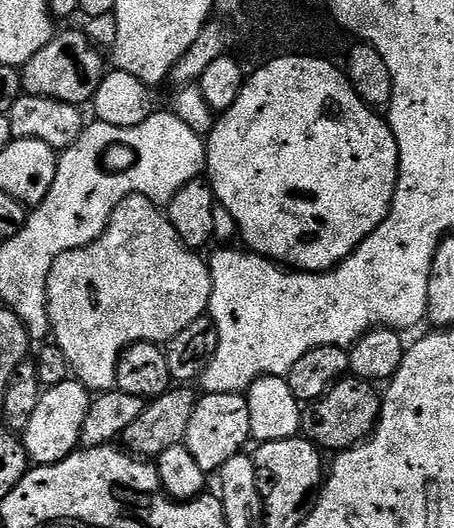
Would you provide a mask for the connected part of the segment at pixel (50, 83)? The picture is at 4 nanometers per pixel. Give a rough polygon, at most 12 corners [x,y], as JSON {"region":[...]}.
{"region":[[80,31],[53,34],[22,68],[29,95],[84,105],[106,66]]}

